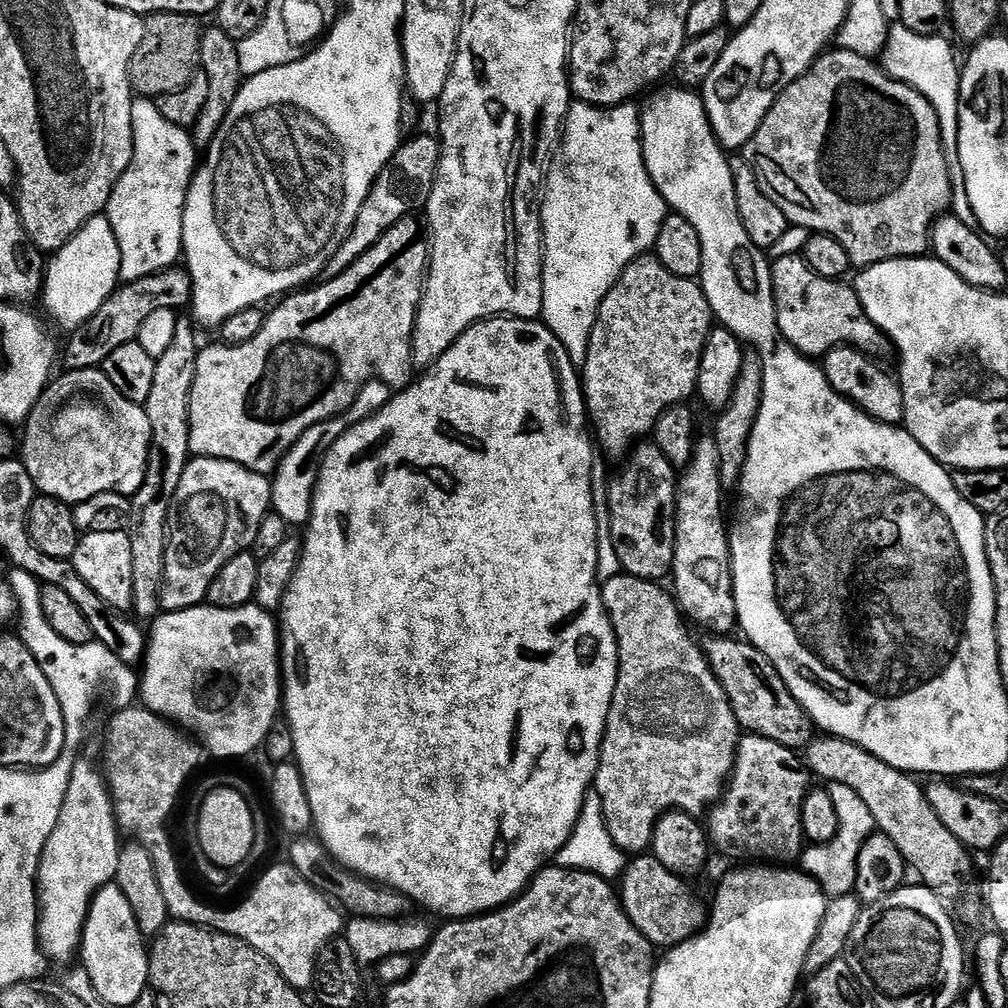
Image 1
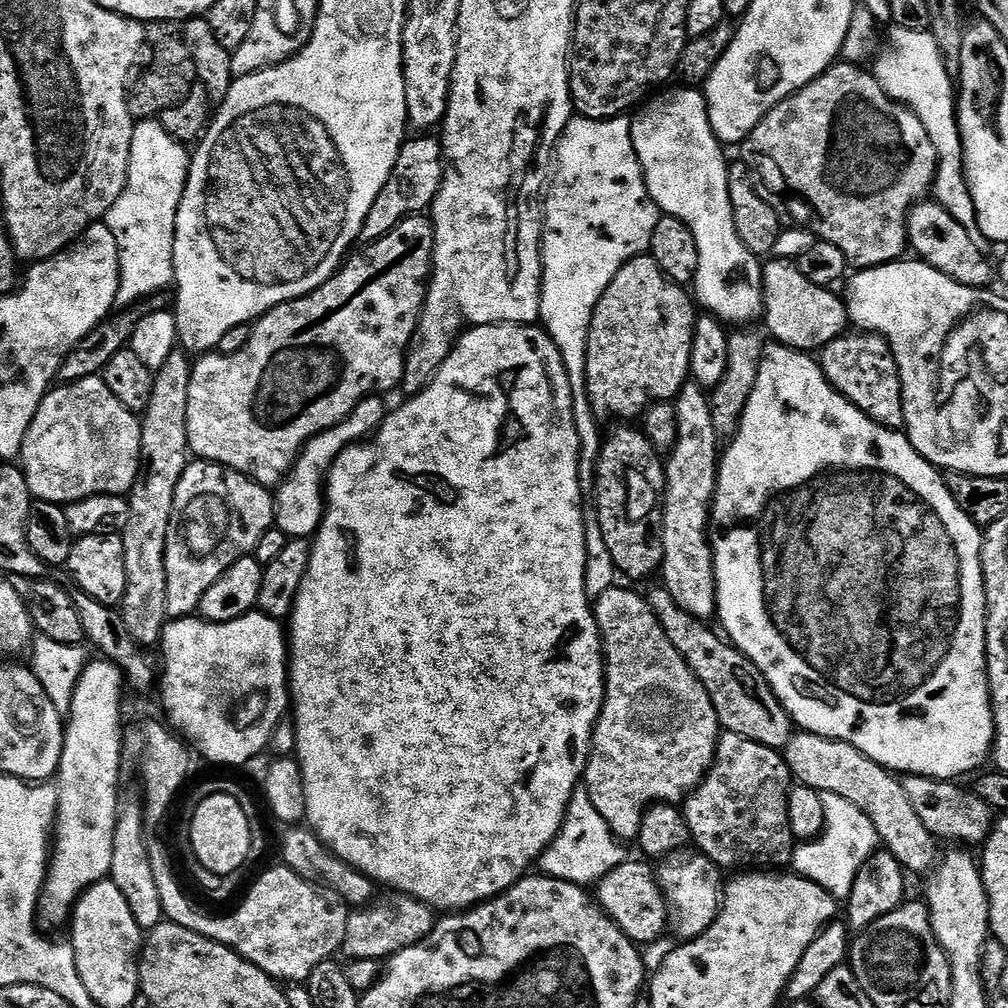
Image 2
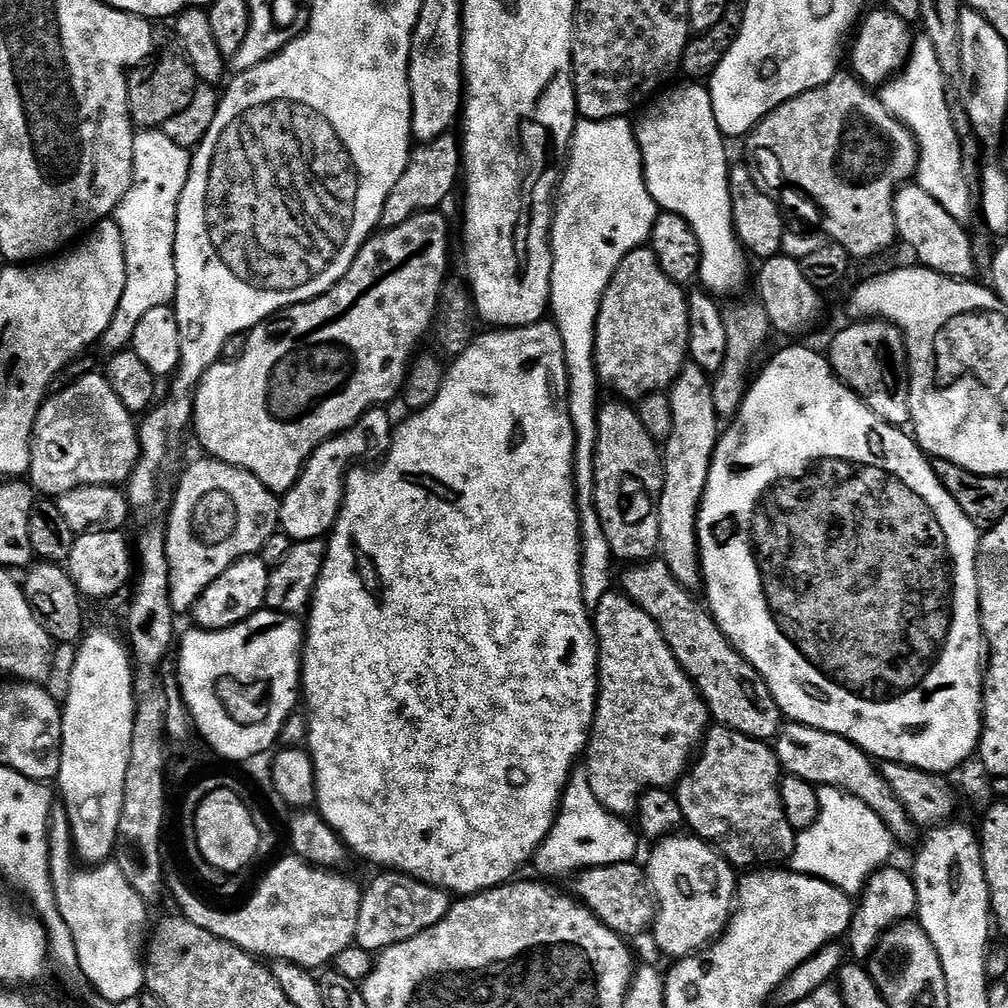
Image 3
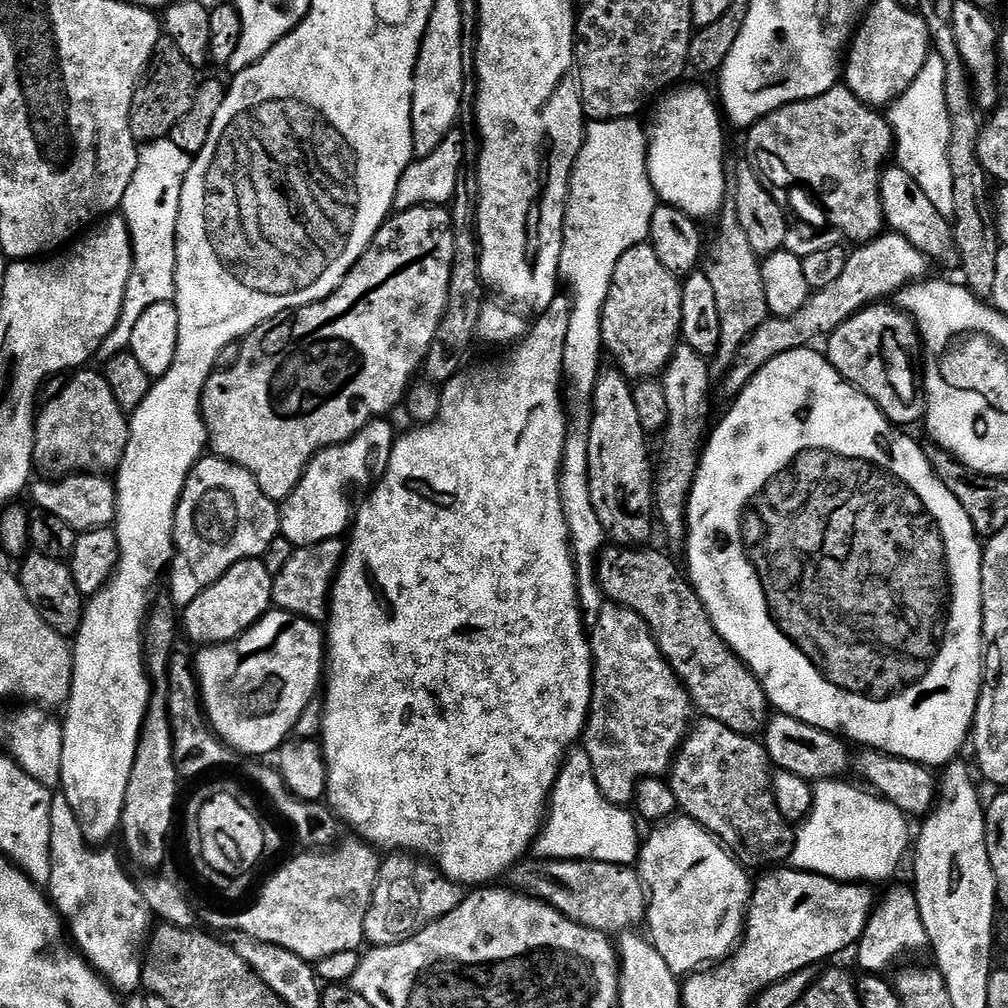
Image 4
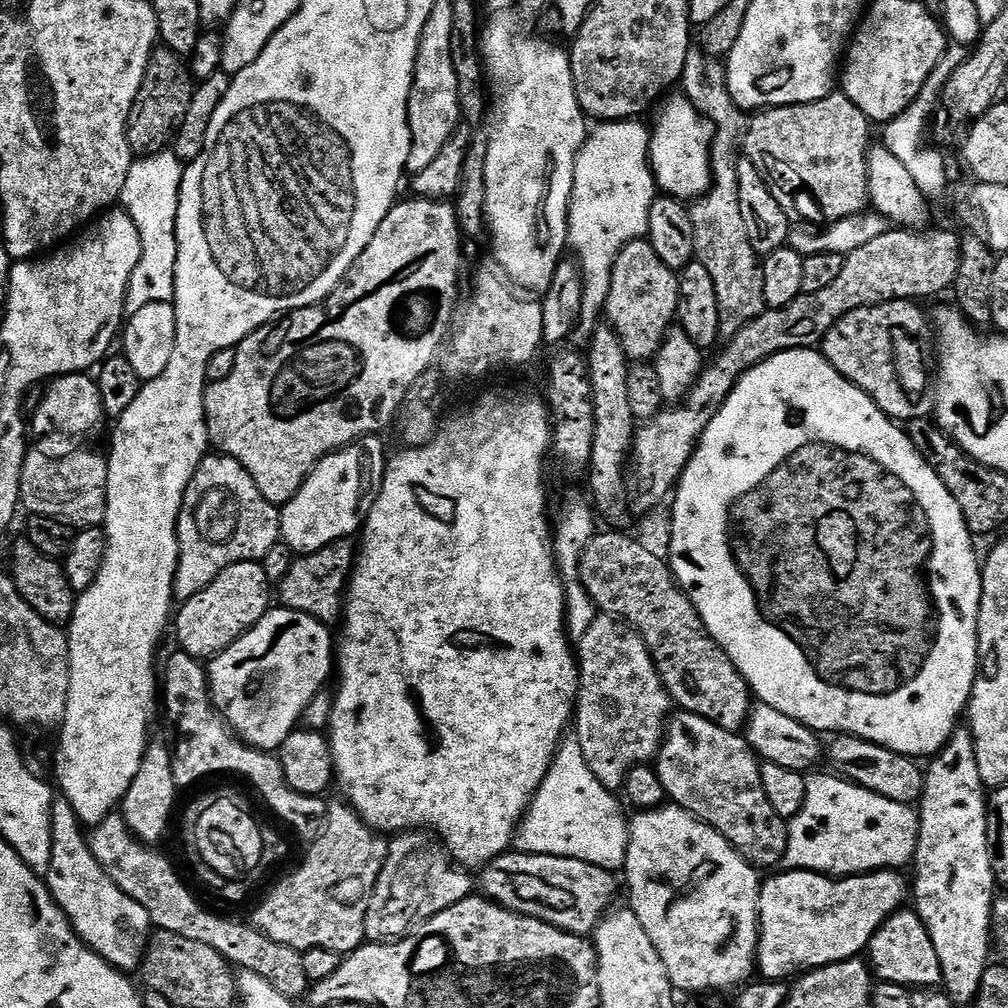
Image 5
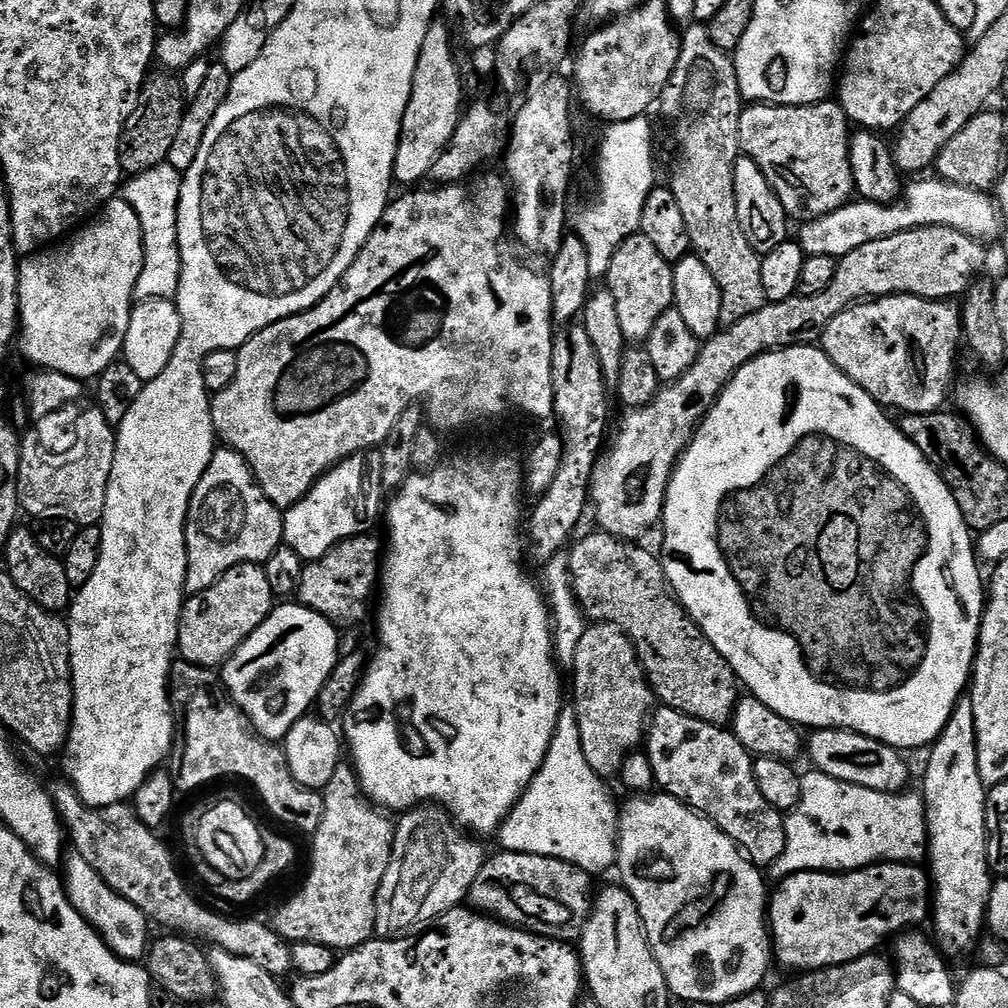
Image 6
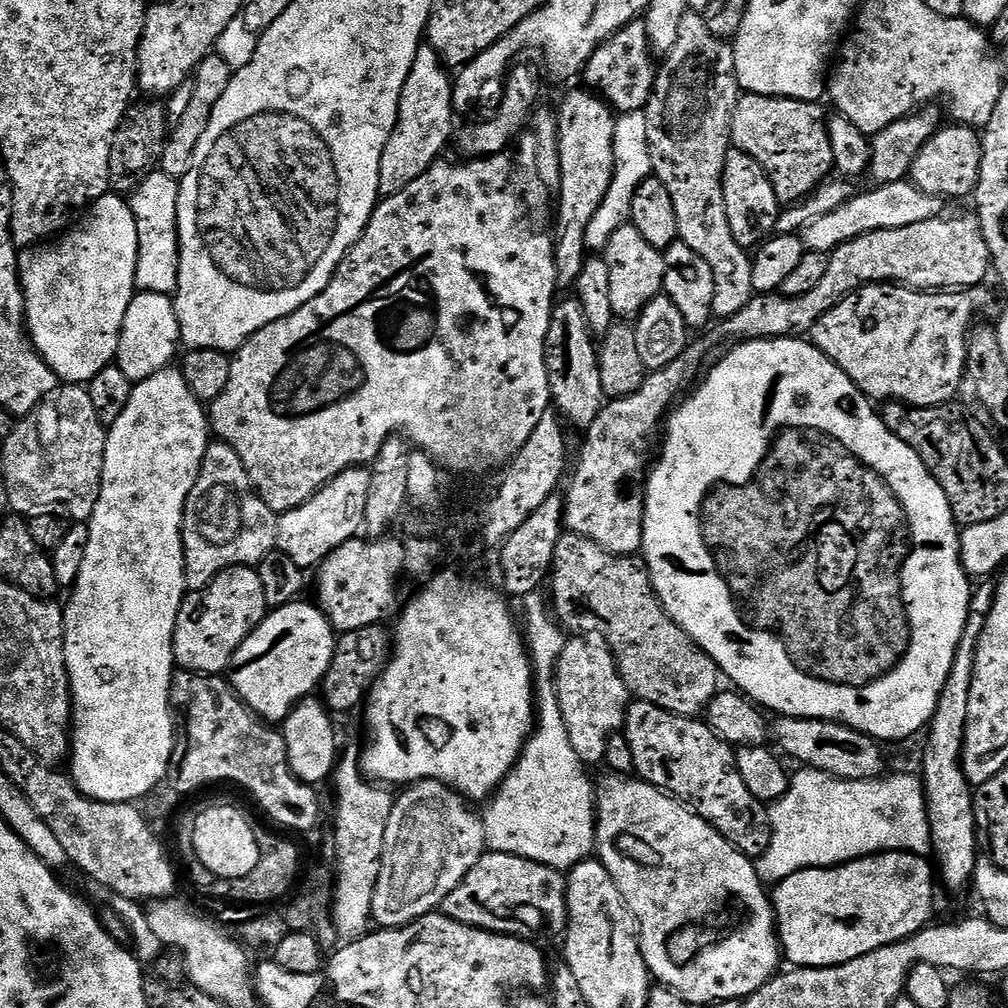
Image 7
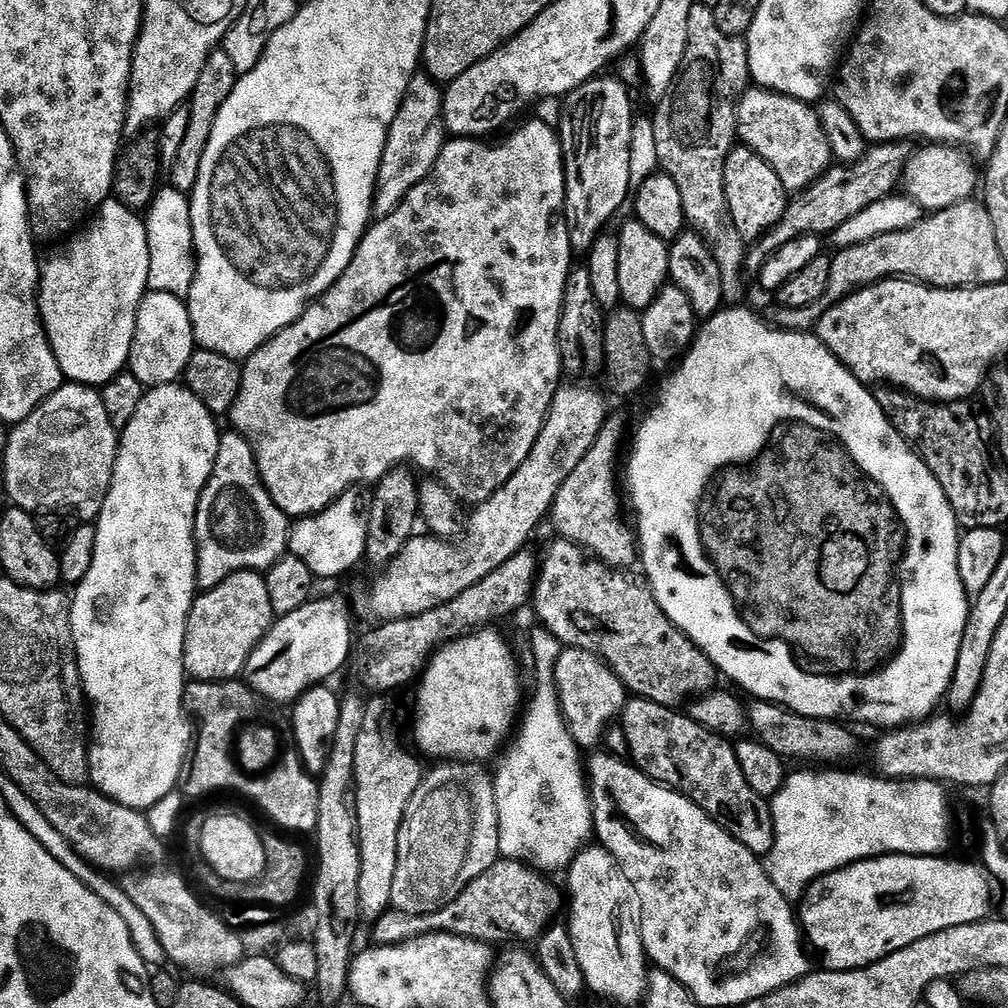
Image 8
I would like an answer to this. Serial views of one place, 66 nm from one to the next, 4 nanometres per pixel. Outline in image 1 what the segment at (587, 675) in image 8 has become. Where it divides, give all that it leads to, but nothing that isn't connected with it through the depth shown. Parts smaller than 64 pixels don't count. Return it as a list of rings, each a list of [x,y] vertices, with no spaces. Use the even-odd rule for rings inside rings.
[[[619,574],[612,576],[602,584],[603,609],[607,613],[607,621],[612,627],[616,637],[616,654],[618,657],[618,667],[616,670],[616,689],[612,695],[612,704],[608,710],[608,720],[604,726],[604,739],[600,743],[600,764],[596,767],[596,777],[594,779],[594,796],[600,799],[600,808],[605,826],[608,828],[610,838],[617,847],[625,854],[640,854],[649,847],[652,840],[652,828],[656,820],[661,815],[670,811],[684,812],[689,814],[699,814],[709,806],[715,805],[721,799],[726,787],[726,781],[732,775],[732,765],[736,762],[736,745],[739,744],[742,729],[736,723],[732,708],[728,705],[728,699],[724,697],[724,692],[720,684],[716,681],[716,676],[708,666],[708,661],[702,655],[701,649],[696,648],[688,641],[688,636],[684,633],[684,628],[680,625],[682,613],[673,597],[668,596],[656,582],[640,580],[636,576]]]

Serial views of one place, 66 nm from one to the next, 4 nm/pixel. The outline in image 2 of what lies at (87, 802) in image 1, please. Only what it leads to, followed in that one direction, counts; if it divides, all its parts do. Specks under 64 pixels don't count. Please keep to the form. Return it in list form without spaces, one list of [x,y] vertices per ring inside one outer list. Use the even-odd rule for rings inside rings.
[[[95,658],[83,665],[75,688],[71,689],[72,713],[66,716],[64,749],[58,773],[58,806],[54,843],[50,848],[48,874],[44,878],[42,912],[52,920],[69,919],[81,893],[111,873],[114,862],[114,830],[120,811],[120,755],[126,752],[126,732],[120,729],[120,695],[126,692],[123,672],[107,658]]]

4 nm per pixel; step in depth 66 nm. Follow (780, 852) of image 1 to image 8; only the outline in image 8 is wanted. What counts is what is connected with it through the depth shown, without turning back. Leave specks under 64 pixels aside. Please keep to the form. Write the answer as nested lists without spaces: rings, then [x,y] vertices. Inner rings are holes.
[[[629,699],[622,713],[627,755],[631,763],[665,788],[674,788],[721,824],[746,850],[767,857],[774,846],[774,826],[769,801],[750,790],[750,782],[738,766],[735,747],[725,737],[698,726],[691,715],[667,708],[658,702]]]

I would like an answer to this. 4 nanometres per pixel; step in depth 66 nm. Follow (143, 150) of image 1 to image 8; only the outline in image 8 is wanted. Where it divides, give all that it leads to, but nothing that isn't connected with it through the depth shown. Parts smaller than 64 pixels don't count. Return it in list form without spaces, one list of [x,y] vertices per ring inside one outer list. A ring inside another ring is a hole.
[[[171,186],[164,187],[152,197],[152,203],[146,209],[150,250],[148,287],[154,292],[165,292],[184,298],[192,289],[196,277],[196,257],[192,247],[192,206],[185,193]]]

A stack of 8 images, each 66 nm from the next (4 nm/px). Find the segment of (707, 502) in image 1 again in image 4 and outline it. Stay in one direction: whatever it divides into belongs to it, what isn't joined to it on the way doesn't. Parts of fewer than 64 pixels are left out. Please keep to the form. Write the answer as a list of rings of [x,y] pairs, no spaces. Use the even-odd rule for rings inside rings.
[[[679,343],[662,373],[662,385],[668,403],[669,416],[664,438],[664,465],[659,465],[654,482],[654,512],[664,523],[672,540],[683,541],[686,536],[688,495],[694,486],[700,465],[702,449],[706,443],[708,424],[708,395],[712,392],[712,372],[708,369],[709,357],[698,354],[689,344]]]

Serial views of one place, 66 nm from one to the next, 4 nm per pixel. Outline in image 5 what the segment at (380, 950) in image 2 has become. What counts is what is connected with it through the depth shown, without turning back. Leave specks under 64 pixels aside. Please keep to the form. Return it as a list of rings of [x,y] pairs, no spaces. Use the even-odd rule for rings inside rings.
[[[413,830],[393,835],[388,845],[388,860],[368,903],[364,935],[372,942],[395,942],[473,892],[473,873],[455,863],[433,833]]]

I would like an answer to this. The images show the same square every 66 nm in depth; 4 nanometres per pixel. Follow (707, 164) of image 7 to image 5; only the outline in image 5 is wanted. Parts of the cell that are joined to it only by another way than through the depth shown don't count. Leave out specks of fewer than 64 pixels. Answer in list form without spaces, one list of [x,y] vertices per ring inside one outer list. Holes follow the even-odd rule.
[[[702,51],[688,53],[682,92],[714,129],[710,149],[712,186],[691,205],[690,222],[694,226],[696,260],[706,266],[714,282],[714,294],[718,294],[720,340],[727,342],[768,308],[762,260],[756,255],[754,246],[750,246],[746,221],[742,219],[742,206],[738,206],[738,145],[742,140],[742,112],[730,98],[727,67],[717,57]]]

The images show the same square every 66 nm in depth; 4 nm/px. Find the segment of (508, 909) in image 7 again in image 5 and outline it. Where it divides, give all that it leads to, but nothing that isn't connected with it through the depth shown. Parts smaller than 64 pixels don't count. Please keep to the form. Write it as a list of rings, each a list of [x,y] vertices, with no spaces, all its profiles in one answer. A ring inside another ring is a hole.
[[[509,850],[502,856],[485,864],[478,876],[478,888],[489,900],[495,900],[511,912],[523,916],[533,916],[555,928],[566,930],[575,936],[591,937],[600,921],[608,915],[610,909],[617,903],[616,876],[602,866],[590,862],[579,861],[578,858],[536,856],[534,853]]]

